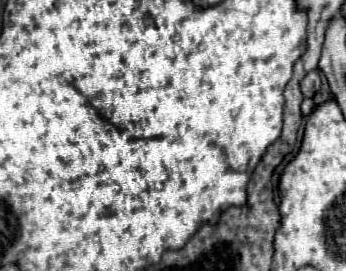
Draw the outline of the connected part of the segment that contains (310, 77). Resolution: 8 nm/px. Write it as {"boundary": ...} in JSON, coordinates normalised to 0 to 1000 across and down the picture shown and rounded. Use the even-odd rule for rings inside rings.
{"boundary":[[[919,258],[890,266],[890,273],[873,288],[867,325],[873,325],[879,362],[902,362],[902,354],[925,332],[925,280],[919,280]]]}

